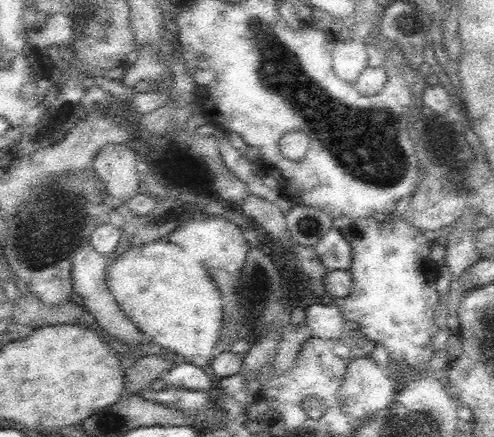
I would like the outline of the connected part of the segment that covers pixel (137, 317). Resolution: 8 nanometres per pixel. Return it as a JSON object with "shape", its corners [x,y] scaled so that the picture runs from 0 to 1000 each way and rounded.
{"shape":[[[340,549],[304,554],[291,561],[263,563],[247,581],[241,584],[235,593],[227,595],[221,602],[221,609],[215,613],[219,664],[229,675],[229,682],[235,686],[235,693],[243,700],[243,707],[251,714],[251,721],[259,725],[294,767],[302,785],[320,787],[328,796],[334,796],[338,805],[356,805],[364,815],[372,815],[381,828],[399,840],[417,847],[417,838],[425,840],[429,822],[439,812],[435,792],[445,776],[445,760],[449,757],[451,746],[451,698],[449,698],[449,677],[437,659],[437,650],[425,641],[421,622],[415,618],[415,611],[403,600],[397,584],[379,577],[372,568],[342,554]]]}

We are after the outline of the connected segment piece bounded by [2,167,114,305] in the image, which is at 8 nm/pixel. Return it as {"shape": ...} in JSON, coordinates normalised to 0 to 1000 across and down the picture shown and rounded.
{"shape":[[[188,382],[130,394],[105,412],[85,416],[73,430],[73,439],[57,449],[45,476],[20,499],[12,531],[16,535],[12,563],[4,572],[8,590],[20,604],[28,641],[47,643],[77,689],[97,698],[126,698],[144,682],[148,668],[144,620],[150,584],[166,563],[174,563],[192,522],[219,508],[221,490],[231,483],[209,462],[215,451],[219,451],[215,432]]]}

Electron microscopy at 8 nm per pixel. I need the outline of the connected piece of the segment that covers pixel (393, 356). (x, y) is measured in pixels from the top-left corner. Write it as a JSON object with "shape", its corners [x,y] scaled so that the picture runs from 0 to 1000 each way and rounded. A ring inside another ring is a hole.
{"shape":[[[785,494],[785,508],[761,508],[767,497],[749,499],[688,497],[674,499],[672,519],[684,526],[713,568],[713,606],[706,622],[713,632],[713,659],[700,682],[684,682],[680,703],[700,735],[727,744],[743,778],[773,787],[787,805],[787,822],[816,838],[830,838],[842,851],[846,842],[864,842],[877,817],[874,771],[889,748],[879,735],[891,677],[883,664],[881,632],[887,632],[891,602],[870,590],[870,556],[858,531],[842,522],[814,494]]]}

